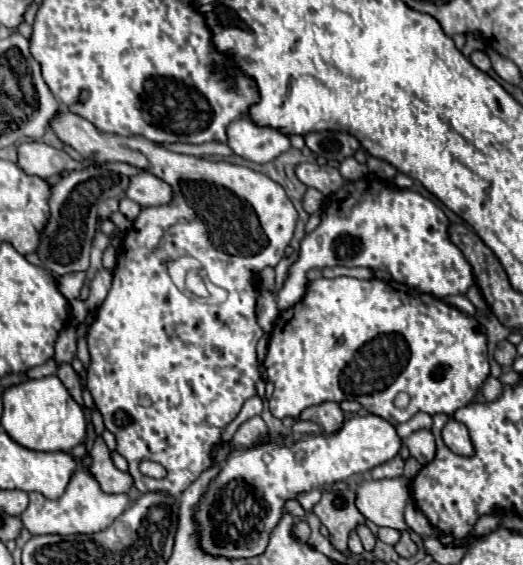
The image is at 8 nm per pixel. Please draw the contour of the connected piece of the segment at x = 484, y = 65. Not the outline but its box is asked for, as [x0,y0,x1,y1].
[470,50,490,72]

